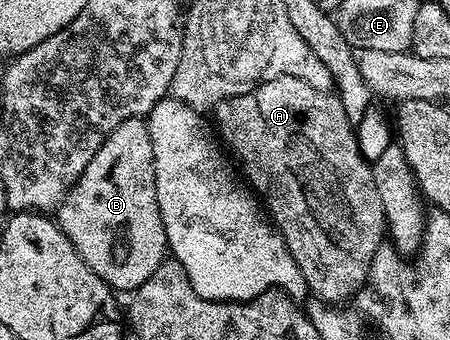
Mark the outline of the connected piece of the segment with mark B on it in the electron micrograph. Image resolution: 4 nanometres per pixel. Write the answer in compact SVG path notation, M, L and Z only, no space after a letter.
M144 118L123 121L99 145L95 157L87 161L87 169L75 181L75 185L65 194L60 207L56 208L57 224L67 233L75 245L79 257L114 292L132 293L137 290L159 265L167 258L169 242L163 229L163 217L159 213L159 201L155 197L155 157L151 153L151 133Z

